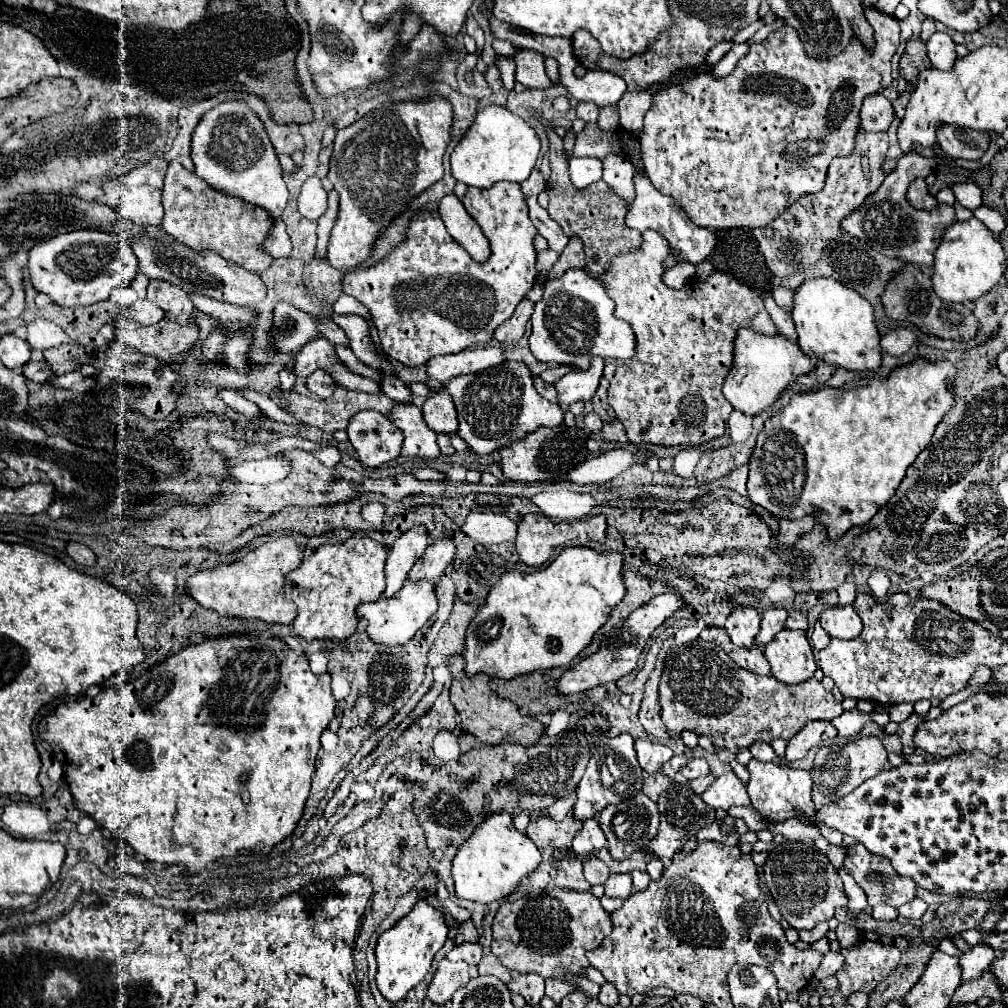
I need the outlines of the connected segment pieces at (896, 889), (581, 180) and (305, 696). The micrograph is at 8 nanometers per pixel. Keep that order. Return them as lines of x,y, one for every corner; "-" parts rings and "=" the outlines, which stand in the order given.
863,844
847,848
845,870
855,878
859,888
867,894
869,904
889,904
899,908
915,898
915,882
895,876
895,870
883,856
871,856
=
569,158
569,170
571,170
571,180
575,188
587,188
589,184
601,180
603,168
599,158
=
223,636
223,638
205,638
201,644
187,644
187,648
171,654
161,664
149,668
137,680
103,688
95,698
83,696
73,704
59,704
57,710
39,722
39,736
53,746
53,756
63,766
63,778
67,780
69,792
73,794
77,810
93,818
101,828
111,832
111,838
123,840
135,848
137,854
143,854
149,862
159,864
181,864
189,874
201,872
209,862
219,858
237,856
245,852
269,854
275,844
285,840
297,828
297,822
303,816
303,806
309,796
311,778
315,772
317,750
321,748
319,738
331,718
337,700
331,694
331,676
315,676
309,668
305,656
297,656
283,640
263,638
263,636

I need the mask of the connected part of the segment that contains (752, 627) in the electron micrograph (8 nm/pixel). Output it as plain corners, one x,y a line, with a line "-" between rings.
737,608
725,622
725,630
731,642
739,648
751,648
755,644
755,634
759,632
761,614
755,608

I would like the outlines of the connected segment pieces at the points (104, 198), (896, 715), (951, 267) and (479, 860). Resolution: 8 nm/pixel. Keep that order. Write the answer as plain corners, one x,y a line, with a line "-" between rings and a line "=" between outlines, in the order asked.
157,156
151,158
149,162
131,168
129,172
125,172
123,176
111,180
109,184
105,184
101,190
103,194
93,198
99,204
107,204
111,206
117,214
121,214
123,220
129,220
137,226
159,226
161,218
163,218
163,206
161,206
161,194
163,194
163,178
165,178
165,168
167,162
165,158
=
893,704
893,706
889,708
889,718
891,718
893,722
897,722
897,724
905,722
911,714
913,714
913,704
=
971,218
967,222
955,222
945,230
941,246
935,252
933,288
943,302
949,304
975,302
1003,278
1005,268
1007,268
1005,252
999,240
983,222
979,222
977,218
=
497,812
477,828
475,836
471,836
461,844
451,870
455,882
455,894
459,898
481,904
503,900
517,890
521,878
537,870
539,862
541,862
541,852
537,850
537,846
525,834
519,834
507,812

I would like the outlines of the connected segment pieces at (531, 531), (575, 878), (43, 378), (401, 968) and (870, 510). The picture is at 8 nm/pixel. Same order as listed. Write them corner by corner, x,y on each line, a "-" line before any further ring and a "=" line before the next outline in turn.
525,514
523,520
519,522
519,532
517,532
517,552
521,556
521,562
525,562
531,568
543,566
559,548
567,546
589,546
591,542
603,544
607,536
607,520
603,514
589,516
583,522
553,522
541,514
=
565,858
559,862
559,874
555,876
555,886
565,888
565,890
577,890
585,892
591,888
583,876
583,864
577,858
=
27,362
23,366
23,376
31,382
47,382
51,376
51,370
47,366
47,362
=
419,900
415,908
401,920
399,926
383,932
379,936
375,954
377,954
377,988
389,1002
399,1002
405,994
417,986
431,968
433,956
443,948
447,940
447,924
443,914
429,906
427,900
=
915,360
913,364
909,366
901,366
897,370
893,370
889,374
889,378
881,380
881,378
871,378
869,384
865,386
843,386
839,390
835,388
821,388
817,392
803,392
803,394
795,394
791,398
791,402
775,412
769,420
765,420
765,428
763,432
759,432
757,436
757,444
753,448
753,454
749,458
749,480
747,480
747,498
765,508
771,516
777,516
777,518
787,518
787,520
795,520
795,518
803,518
803,516
813,516
815,522
823,524
825,530
827,530
827,538
831,540
837,540
841,538
849,528
853,526
863,526
867,524
875,514
877,510
887,504
887,500
895,494
895,490
899,488
901,480
905,478
905,472
907,468
911,466
911,462
919,456
919,452
931,442
933,438
933,432
935,432
935,426
941,422
943,414
951,408
953,404
953,392
951,392
951,384
953,384
953,378
955,378
955,366
949,364
949,362
927,362
927,360

